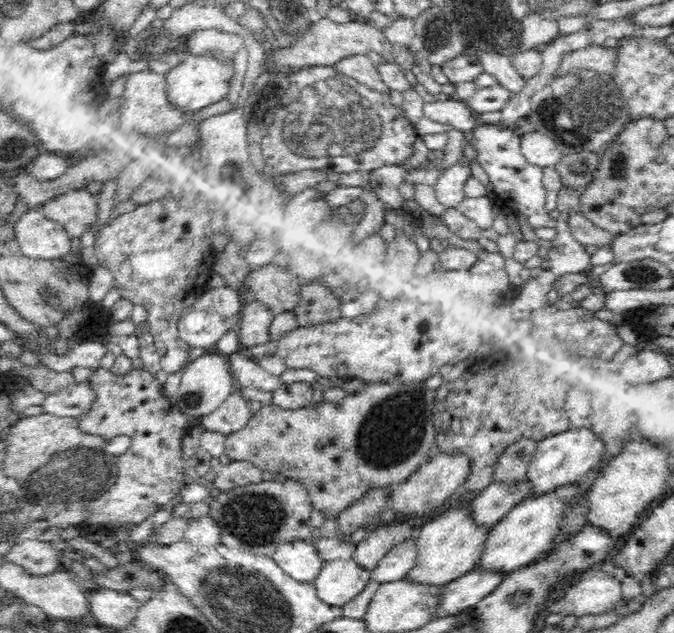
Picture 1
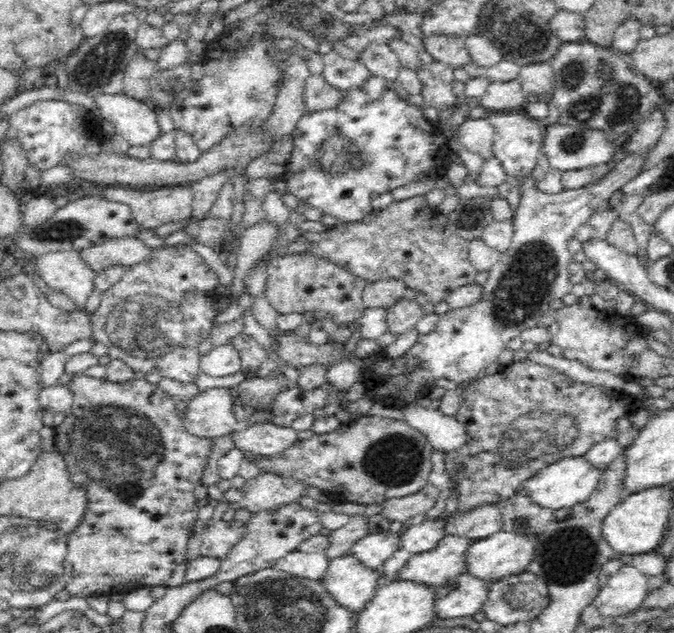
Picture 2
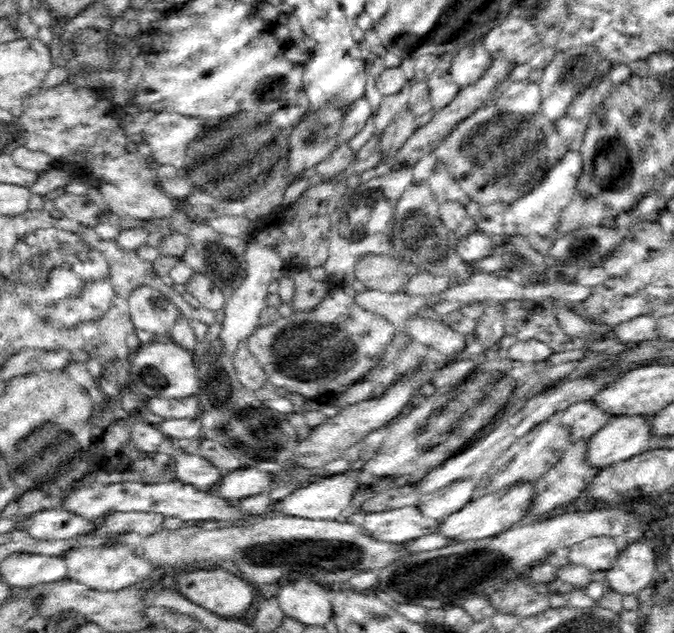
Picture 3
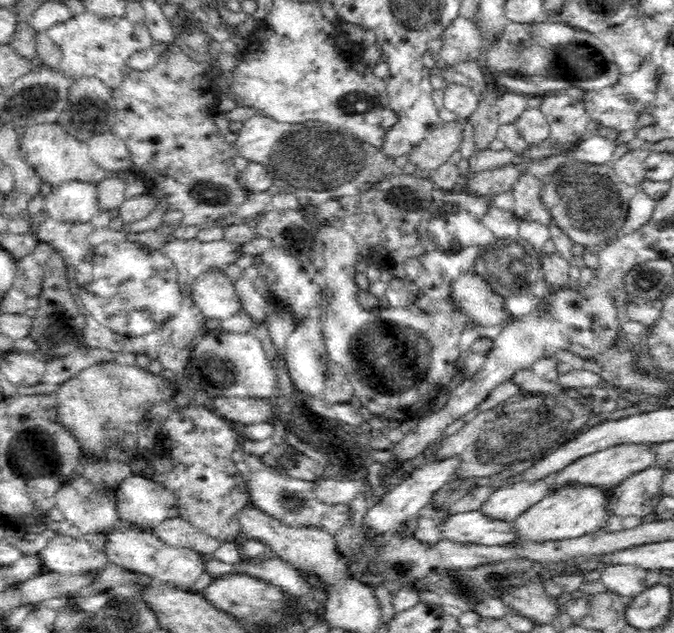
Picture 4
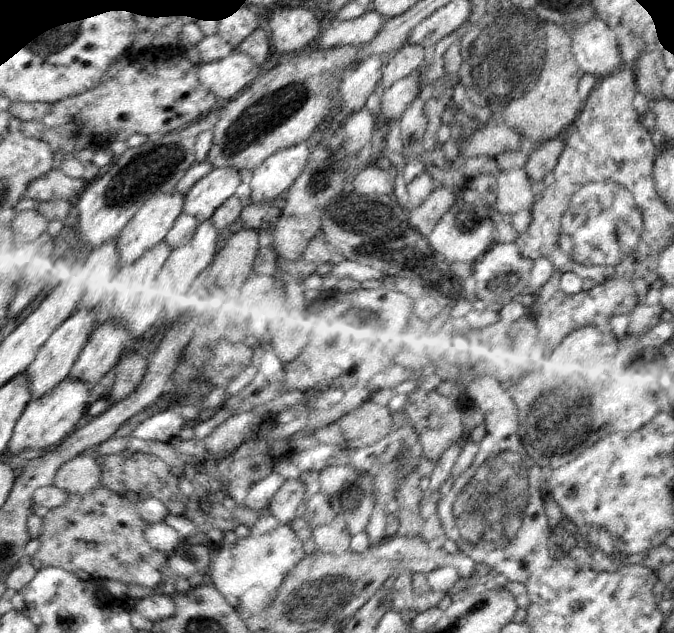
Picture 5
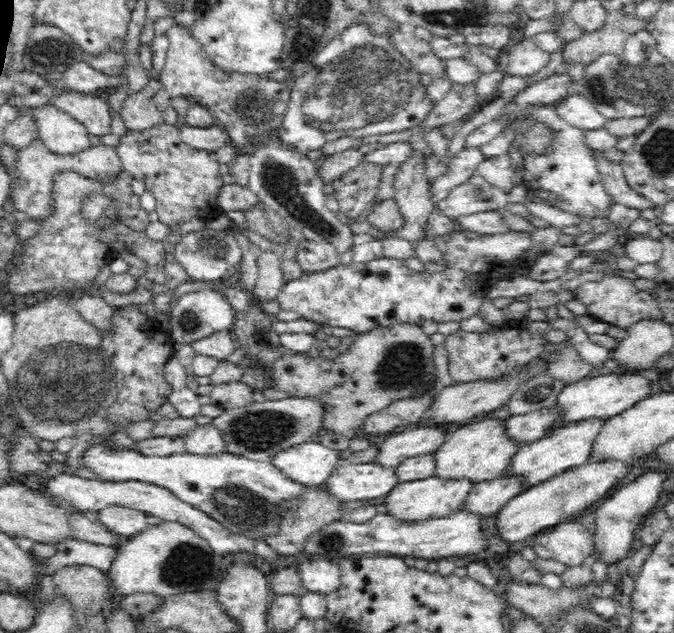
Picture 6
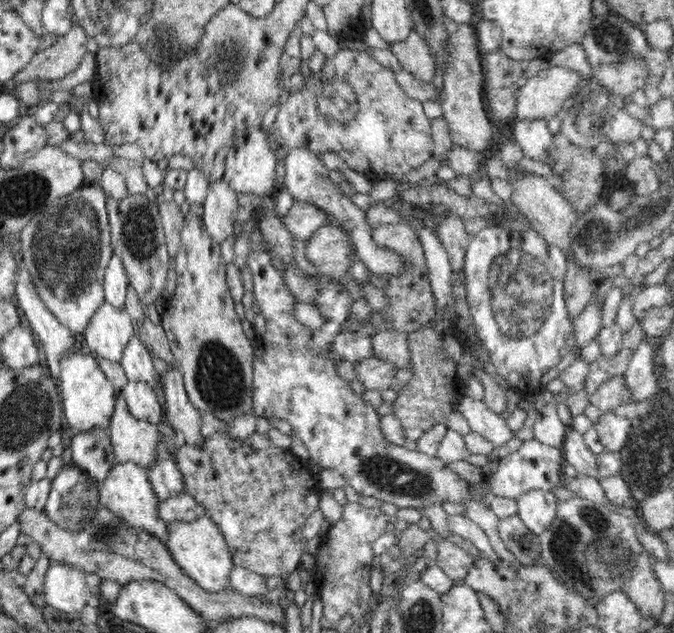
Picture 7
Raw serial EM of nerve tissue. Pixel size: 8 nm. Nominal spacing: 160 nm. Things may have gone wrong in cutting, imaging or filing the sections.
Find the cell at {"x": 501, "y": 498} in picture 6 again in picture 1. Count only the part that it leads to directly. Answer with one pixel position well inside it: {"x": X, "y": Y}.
{"x": 462, "y": 595}

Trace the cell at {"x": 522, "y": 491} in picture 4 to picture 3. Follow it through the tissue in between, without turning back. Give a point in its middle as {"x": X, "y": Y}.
{"x": 455, "y": 496}

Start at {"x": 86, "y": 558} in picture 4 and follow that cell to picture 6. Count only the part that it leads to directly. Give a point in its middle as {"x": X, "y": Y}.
{"x": 93, "y": 495}

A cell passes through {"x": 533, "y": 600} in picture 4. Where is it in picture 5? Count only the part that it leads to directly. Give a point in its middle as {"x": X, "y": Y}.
{"x": 55, "y": 184}

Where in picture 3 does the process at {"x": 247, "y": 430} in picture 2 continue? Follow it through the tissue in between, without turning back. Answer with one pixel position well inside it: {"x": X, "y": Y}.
{"x": 187, "y": 408}

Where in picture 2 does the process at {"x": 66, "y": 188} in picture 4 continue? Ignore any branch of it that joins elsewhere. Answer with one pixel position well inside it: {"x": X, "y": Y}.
{"x": 66, "y": 271}

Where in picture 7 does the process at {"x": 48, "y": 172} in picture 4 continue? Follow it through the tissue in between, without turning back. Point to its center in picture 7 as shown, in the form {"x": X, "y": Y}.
{"x": 413, "y": 56}

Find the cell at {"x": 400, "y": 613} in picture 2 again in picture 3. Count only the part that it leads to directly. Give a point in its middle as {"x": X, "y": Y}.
{"x": 488, "y": 516}

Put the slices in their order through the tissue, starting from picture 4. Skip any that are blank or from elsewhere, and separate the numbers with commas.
4, 3, 5, 6, 1, 7, 2

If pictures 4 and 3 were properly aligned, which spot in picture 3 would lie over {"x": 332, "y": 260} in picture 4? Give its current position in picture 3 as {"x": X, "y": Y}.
{"x": 244, "y": 278}

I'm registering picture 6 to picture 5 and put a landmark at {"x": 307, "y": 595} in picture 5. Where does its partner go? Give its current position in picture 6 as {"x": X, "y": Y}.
{"x": 550, "y": 151}

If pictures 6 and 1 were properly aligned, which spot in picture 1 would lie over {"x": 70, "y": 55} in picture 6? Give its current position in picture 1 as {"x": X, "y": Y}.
{"x": 40, "y": 146}

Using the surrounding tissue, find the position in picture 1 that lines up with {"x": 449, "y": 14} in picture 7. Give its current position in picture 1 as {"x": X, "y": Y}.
{"x": 50, "y": 179}

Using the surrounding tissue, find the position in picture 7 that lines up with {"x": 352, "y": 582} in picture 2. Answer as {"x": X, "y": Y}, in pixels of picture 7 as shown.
{"x": 101, "y": 324}

